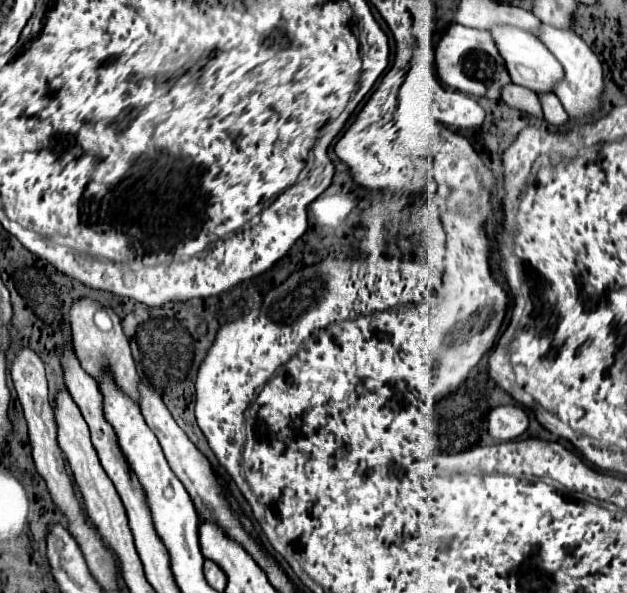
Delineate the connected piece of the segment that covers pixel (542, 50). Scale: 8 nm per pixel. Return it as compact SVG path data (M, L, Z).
M497 24L489 30L491 38L495 38L495 46L507 66L507 72L511 80L519 86L525 86L533 92L551 92L553 86L563 78L563 68L559 62L553 58L553 54L545 48L545 44L535 38L527 30L519 30L517 26L507 26L507 24Z

